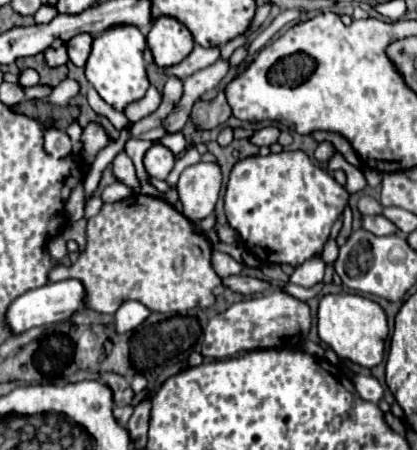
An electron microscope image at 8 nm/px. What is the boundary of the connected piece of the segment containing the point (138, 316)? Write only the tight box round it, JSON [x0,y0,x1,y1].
[115,301,151,333]

